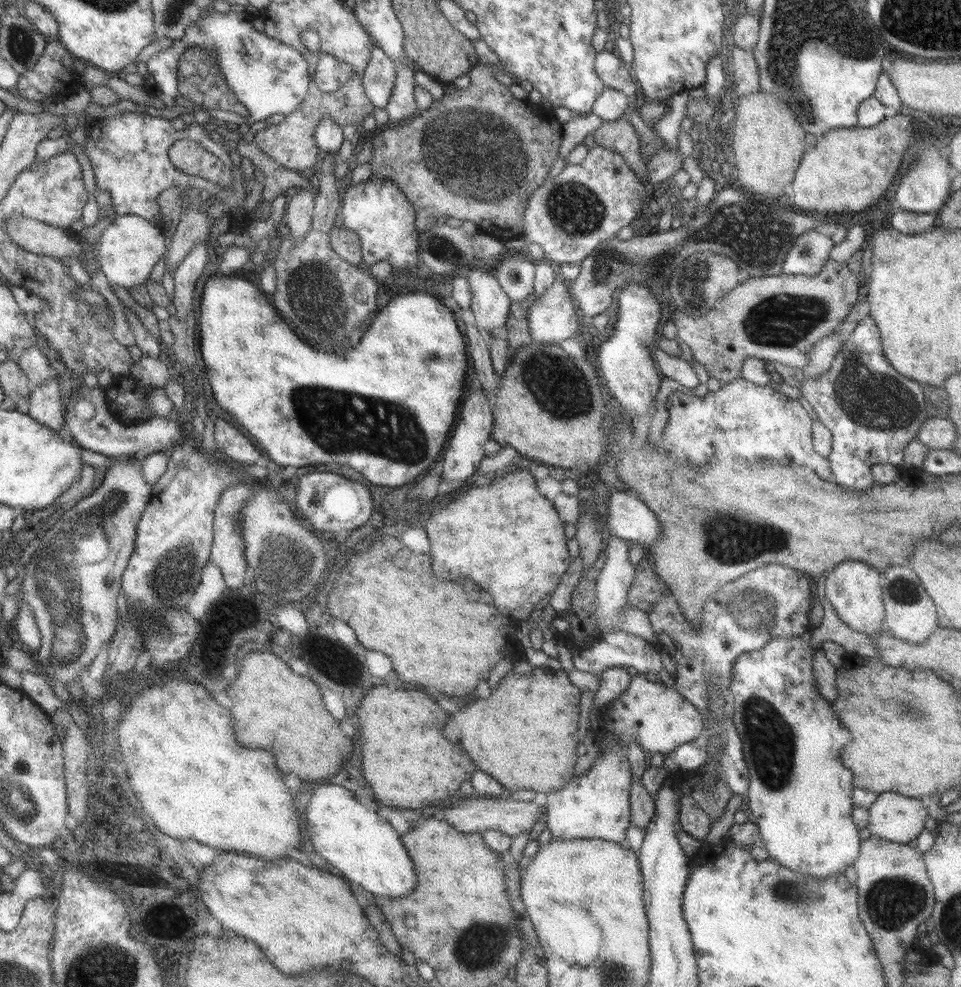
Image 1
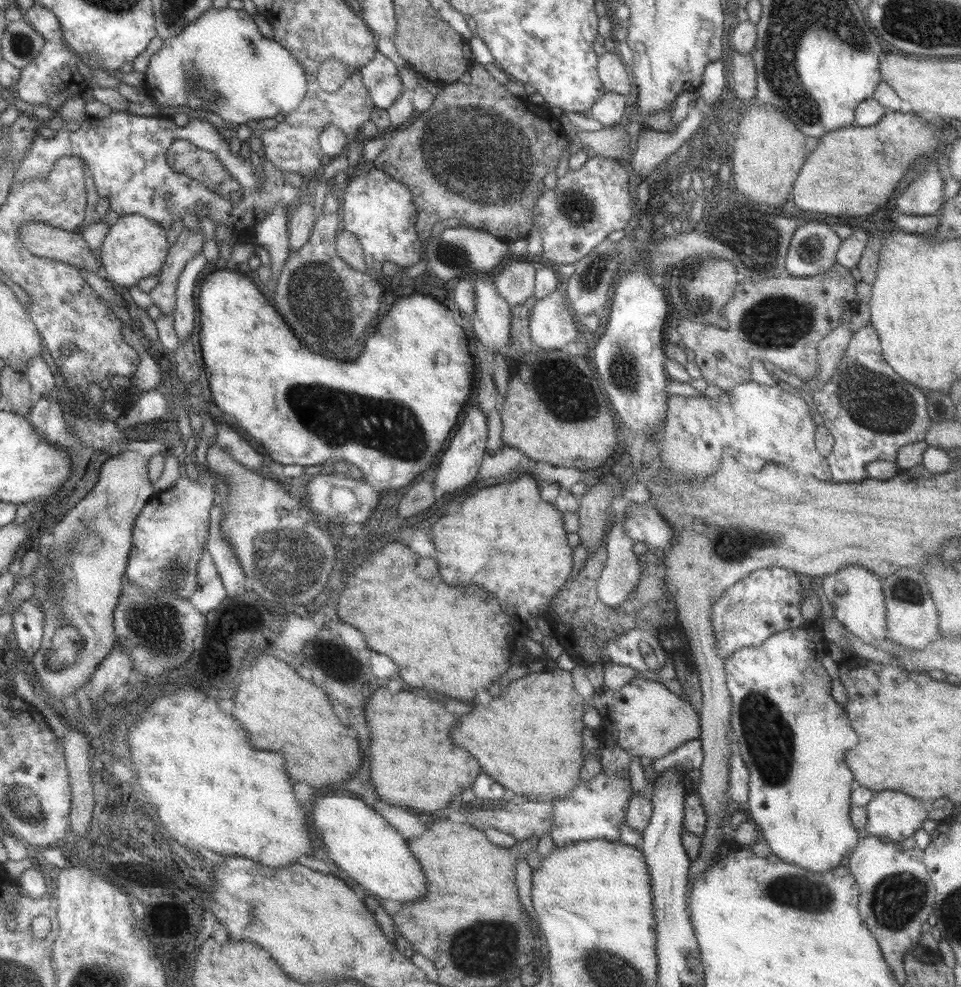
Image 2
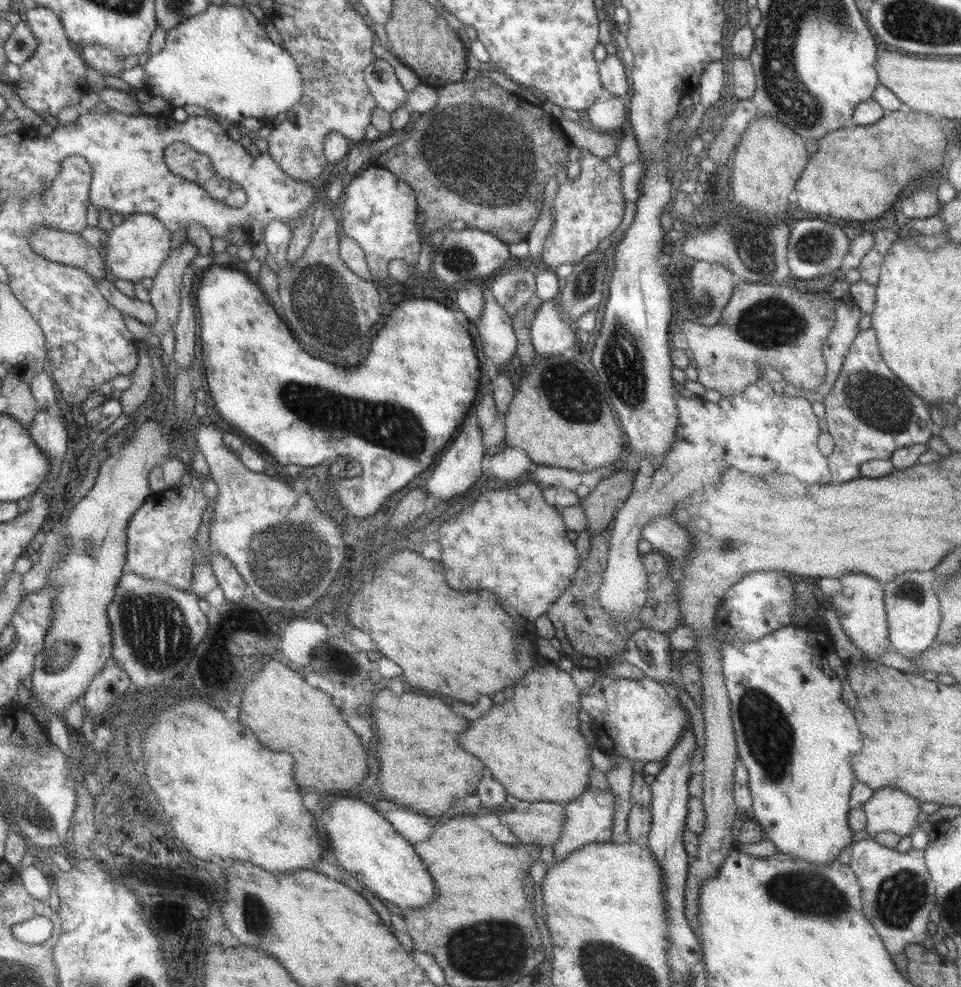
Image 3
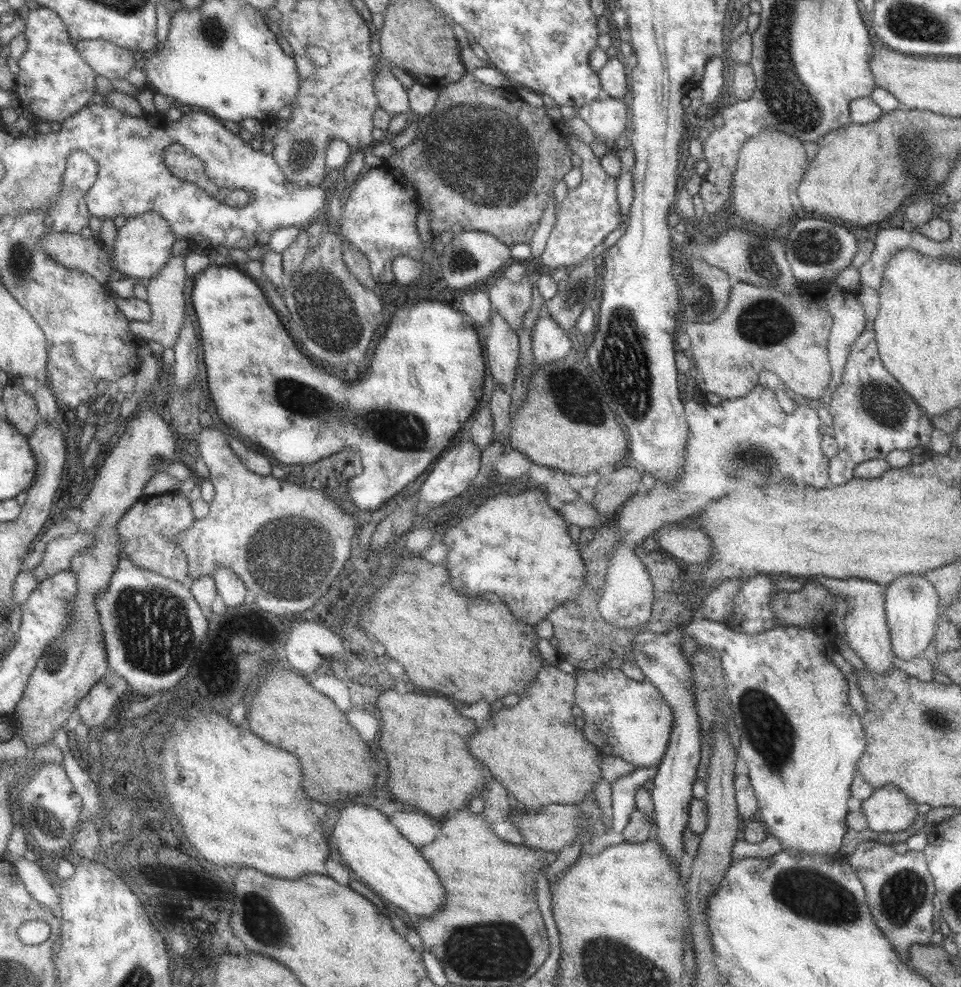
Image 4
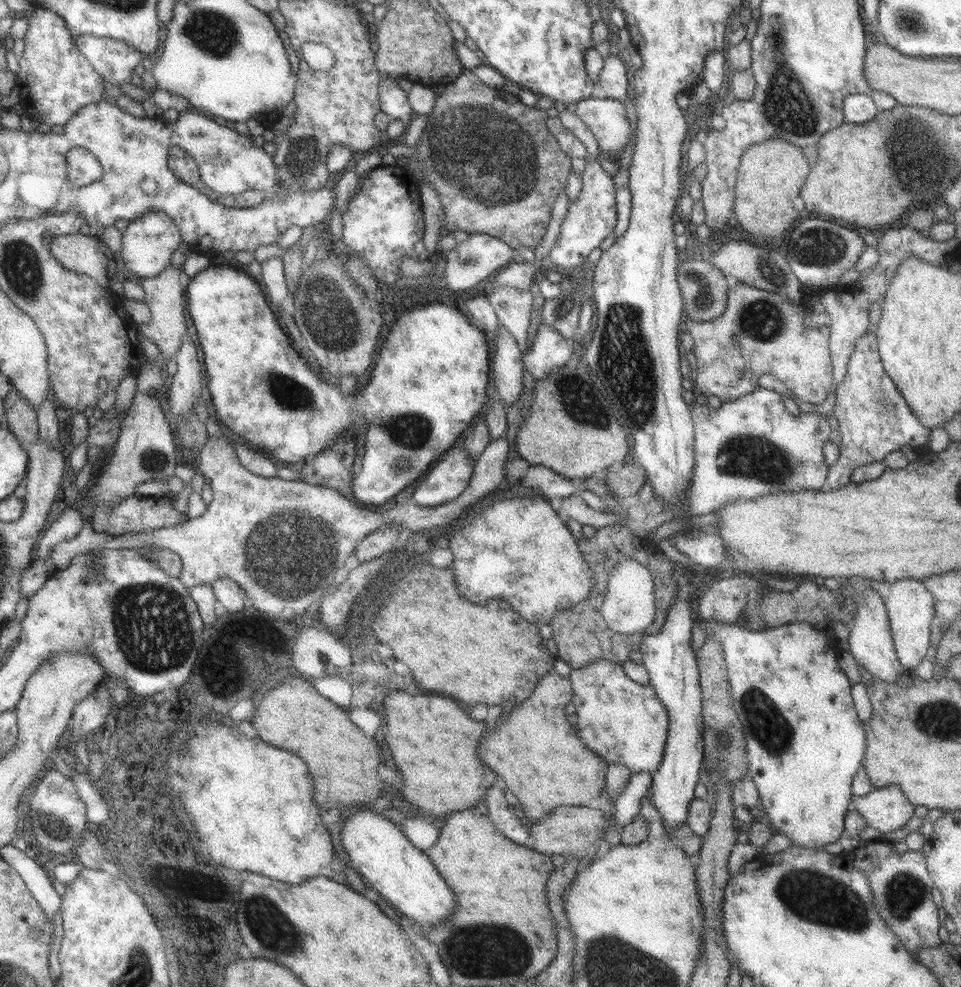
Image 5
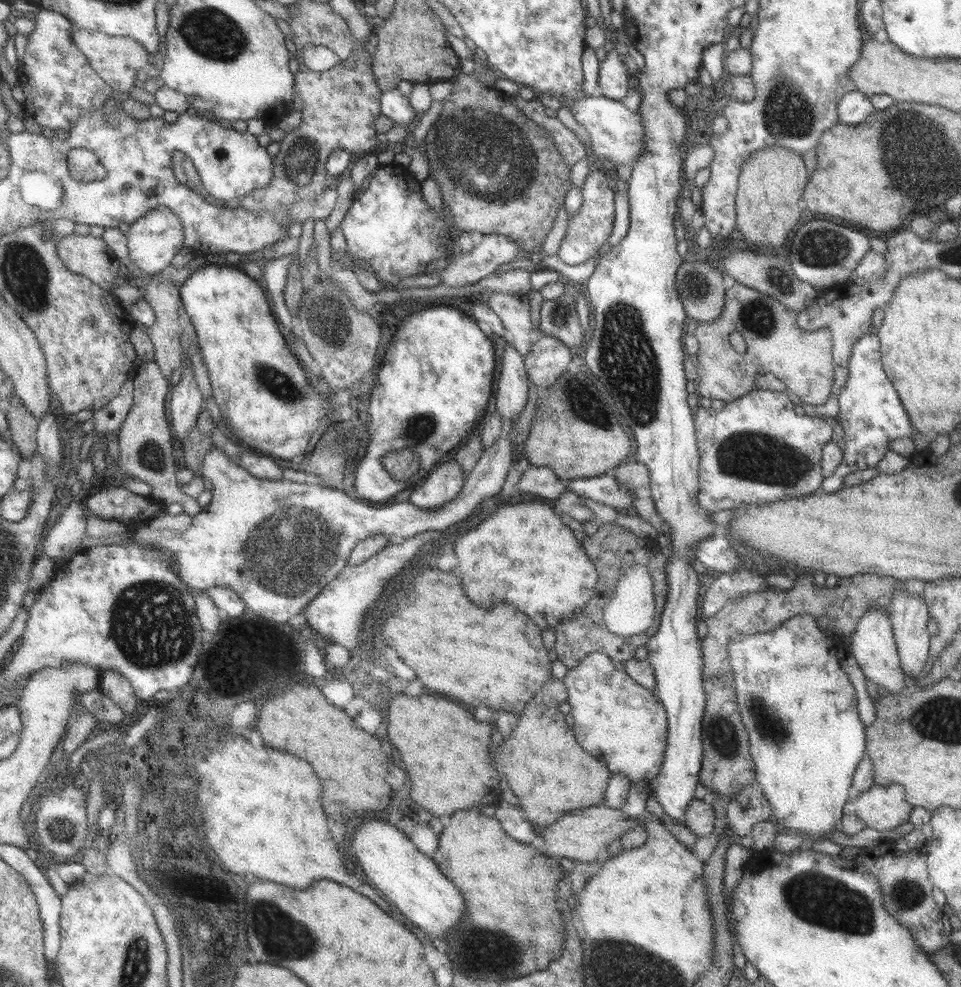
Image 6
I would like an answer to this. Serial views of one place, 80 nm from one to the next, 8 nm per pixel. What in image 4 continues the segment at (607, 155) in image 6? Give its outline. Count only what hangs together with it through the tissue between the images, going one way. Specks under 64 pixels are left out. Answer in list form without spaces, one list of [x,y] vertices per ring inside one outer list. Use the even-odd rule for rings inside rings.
[[[606,98],[595,100],[585,106],[579,107],[576,115],[593,131],[594,139],[604,142],[612,151],[616,152],[615,142],[619,134],[625,130],[626,100]]]

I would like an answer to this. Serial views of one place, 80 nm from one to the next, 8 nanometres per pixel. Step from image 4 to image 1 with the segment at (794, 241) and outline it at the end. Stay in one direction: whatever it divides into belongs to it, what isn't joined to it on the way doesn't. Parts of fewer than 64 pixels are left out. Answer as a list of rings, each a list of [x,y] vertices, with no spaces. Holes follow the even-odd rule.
[[[807,230],[789,248],[782,264],[782,274],[815,276],[830,259],[833,240],[819,230]]]

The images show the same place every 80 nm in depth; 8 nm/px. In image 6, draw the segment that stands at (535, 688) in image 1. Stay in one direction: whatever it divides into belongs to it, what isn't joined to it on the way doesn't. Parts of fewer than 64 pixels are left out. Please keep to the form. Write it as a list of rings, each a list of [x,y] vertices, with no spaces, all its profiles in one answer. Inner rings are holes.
[[[550,678],[516,718],[513,734],[497,748],[495,766],[506,777],[518,804],[534,826],[551,826],[568,810],[603,805],[605,787],[611,776],[605,763],[583,750],[564,721],[557,703],[566,702],[565,685]]]

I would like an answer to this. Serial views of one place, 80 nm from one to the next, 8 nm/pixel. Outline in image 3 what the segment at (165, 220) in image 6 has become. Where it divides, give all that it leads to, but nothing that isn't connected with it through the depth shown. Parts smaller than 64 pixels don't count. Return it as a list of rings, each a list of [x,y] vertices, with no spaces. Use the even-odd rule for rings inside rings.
[[[137,213],[125,217],[124,221],[113,229],[104,247],[111,278],[120,278],[132,283],[139,282],[143,278],[154,279],[174,251],[173,234],[161,220],[155,218],[154,214]]]

